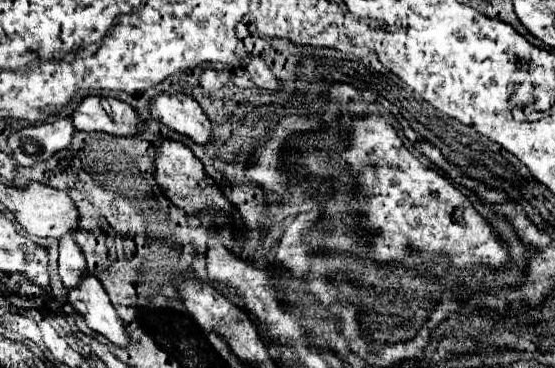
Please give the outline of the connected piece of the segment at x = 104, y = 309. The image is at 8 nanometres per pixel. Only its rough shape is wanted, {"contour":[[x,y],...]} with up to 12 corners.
{"contour":[[96,275],[68,289],[92,331],[118,347],[126,327]]}

